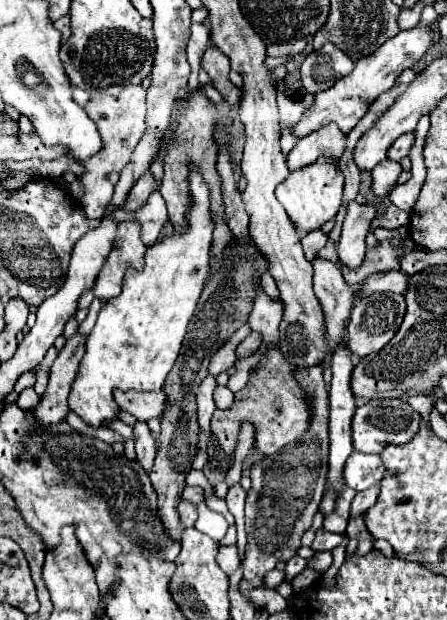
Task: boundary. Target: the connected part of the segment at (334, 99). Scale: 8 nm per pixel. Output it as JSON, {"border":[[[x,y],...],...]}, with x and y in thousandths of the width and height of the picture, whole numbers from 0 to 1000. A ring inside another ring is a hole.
{"border":[[[935,40],[926,47],[895,50],[886,60],[868,63],[841,85],[801,95],[783,121],[752,131],[747,140],[702,153],[694,179],[680,182],[653,208],[658,221],[676,224],[734,198],[752,198],[765,215],[783,215],[783,208],[819,185],[823,169],[837,166],[859,147],[868,147],[904,111],[931,105],[944,95],[944,89],[957,82],[957,76],[962,76],[962,47],[949,40]]]}

